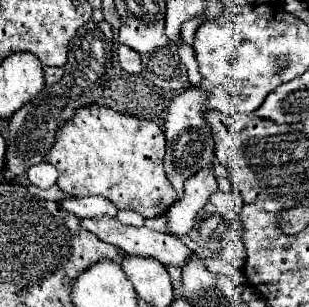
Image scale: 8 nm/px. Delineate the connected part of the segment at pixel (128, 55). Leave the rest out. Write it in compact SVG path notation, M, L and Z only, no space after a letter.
M119 45L119 63L121 63L121 67L125 69L125 71L129 71L129 73L141 73L141 55L137 53L137 51L133 51L131 47L127 47L127 45Z

